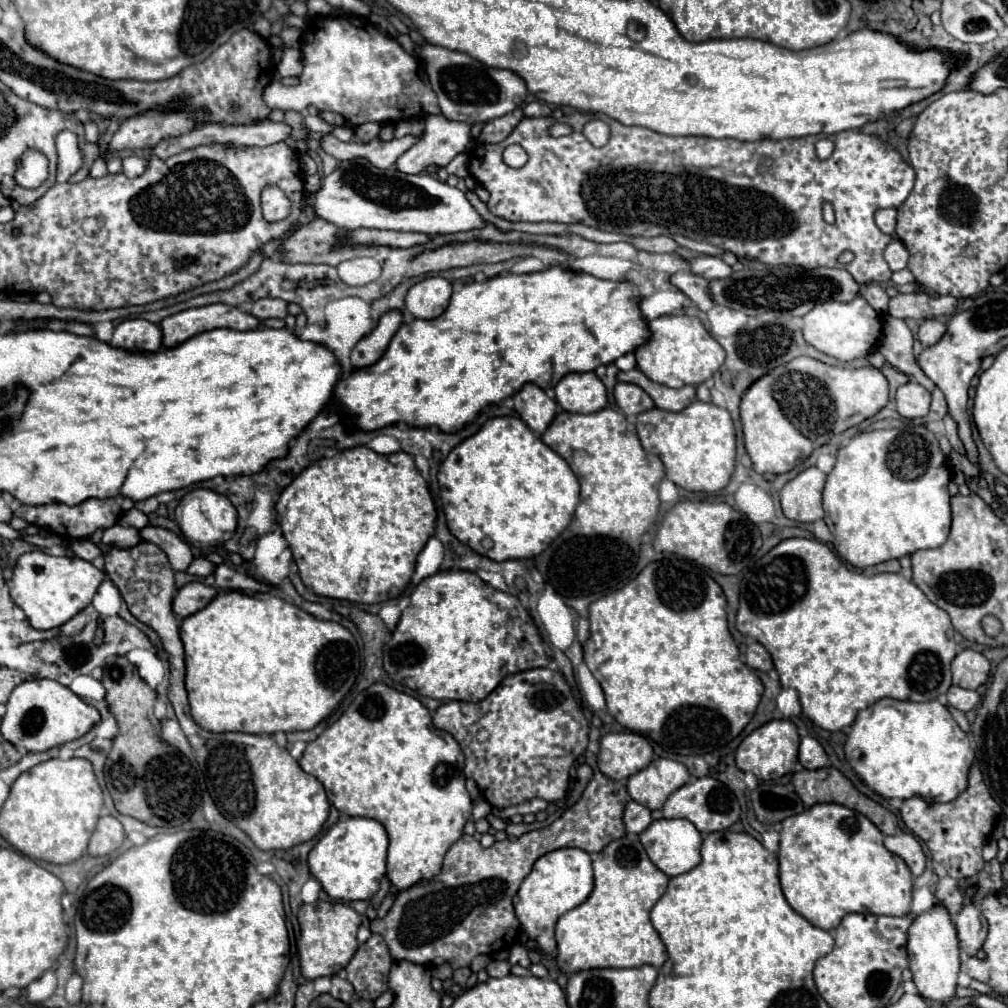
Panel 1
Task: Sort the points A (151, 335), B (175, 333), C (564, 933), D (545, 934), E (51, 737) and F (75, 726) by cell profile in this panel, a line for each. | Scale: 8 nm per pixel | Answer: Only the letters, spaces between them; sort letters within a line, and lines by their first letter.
A
B
C
D
E F

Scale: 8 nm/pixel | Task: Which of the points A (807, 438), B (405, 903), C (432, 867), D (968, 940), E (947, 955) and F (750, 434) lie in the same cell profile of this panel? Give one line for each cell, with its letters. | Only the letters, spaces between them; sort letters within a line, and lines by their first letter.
A F
B
C
D
E

